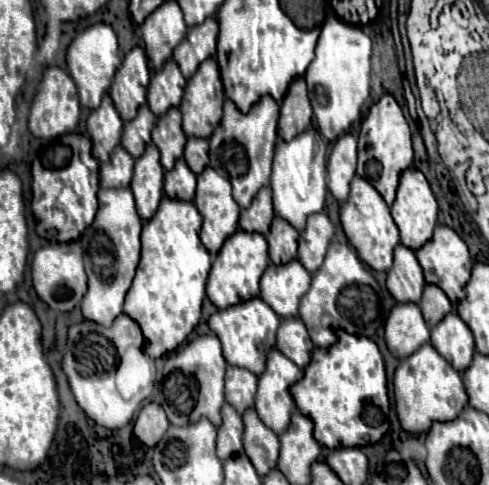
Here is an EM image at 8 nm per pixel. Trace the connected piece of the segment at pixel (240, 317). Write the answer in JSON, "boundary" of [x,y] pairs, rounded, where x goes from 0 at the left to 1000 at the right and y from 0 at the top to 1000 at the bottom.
{"boundary":[[[528,610],[507,614],[503,623],[491,623],[487,631],[446,639],[425,656],[429,680],[454,705],[454,730],[462,746],[474,755],[503,759],[524,775],[532,775],[544,759],[544,730],[564,709],[569,668],[573,668],[573,652],[564,652],[564,643],[544,623],[536,623]]]}

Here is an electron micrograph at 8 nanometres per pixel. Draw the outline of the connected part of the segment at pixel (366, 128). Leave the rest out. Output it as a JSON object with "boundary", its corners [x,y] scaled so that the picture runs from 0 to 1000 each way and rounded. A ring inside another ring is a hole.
{"boundary":[[[785,194],[777,198],[773,210],[757,219],[748,243],[740,247],[732,285],[732,363],[748,367],[781,400],[781,408],[793,421],[802,421],[818,359],[838,342],[843,342],[843,289],[834,252],[806,198]]]}

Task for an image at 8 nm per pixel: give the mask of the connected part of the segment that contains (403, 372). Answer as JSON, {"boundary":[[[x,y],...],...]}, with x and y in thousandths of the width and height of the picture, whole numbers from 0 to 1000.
{"boundary":[[[879,705],[859,713],[838,738],[826,738],[806,771],[806,829],[818,878],[830,891],[871,891],[883,870],[928,866],[957,833],[941,771],[888,722]]]}

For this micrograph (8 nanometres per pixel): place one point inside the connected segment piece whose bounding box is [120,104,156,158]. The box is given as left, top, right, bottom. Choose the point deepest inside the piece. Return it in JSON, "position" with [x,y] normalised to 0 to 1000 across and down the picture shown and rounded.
{"position":[278,276]}

